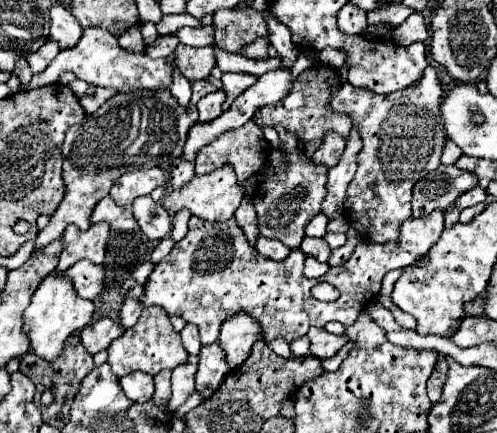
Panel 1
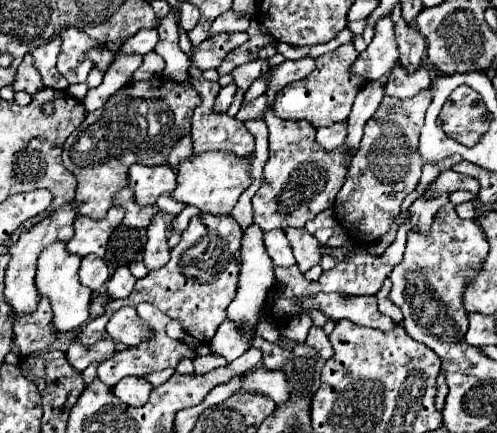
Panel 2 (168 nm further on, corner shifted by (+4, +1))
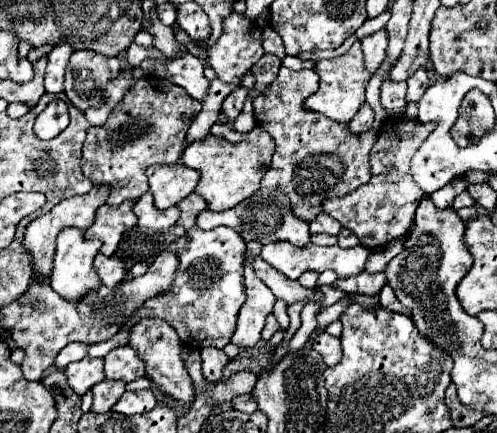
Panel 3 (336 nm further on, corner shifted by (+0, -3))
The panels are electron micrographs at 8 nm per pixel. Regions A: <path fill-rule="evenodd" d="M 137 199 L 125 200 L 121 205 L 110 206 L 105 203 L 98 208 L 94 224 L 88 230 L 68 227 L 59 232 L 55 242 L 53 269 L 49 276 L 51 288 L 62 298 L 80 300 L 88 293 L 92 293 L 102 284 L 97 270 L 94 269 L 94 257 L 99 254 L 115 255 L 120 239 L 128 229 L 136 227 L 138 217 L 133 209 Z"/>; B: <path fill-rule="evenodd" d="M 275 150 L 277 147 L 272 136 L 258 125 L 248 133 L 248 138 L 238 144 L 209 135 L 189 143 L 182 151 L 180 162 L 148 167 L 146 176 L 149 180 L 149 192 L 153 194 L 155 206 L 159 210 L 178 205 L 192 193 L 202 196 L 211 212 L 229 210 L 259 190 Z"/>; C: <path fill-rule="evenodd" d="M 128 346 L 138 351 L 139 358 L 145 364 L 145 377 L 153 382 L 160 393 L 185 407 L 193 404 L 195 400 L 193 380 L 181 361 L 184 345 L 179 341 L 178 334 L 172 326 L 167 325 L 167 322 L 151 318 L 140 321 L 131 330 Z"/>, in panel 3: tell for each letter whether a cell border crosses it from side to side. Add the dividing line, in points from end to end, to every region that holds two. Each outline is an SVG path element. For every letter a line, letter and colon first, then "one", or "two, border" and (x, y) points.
A: two, border (85, 231), (84, 235), (87, 238), (96, 238), (102, 243), (98, 250), (99, 252)
B: two, border (180, 162), (195, 169), (199, 174), (199, 181), (193, 189), (194, 192)
C: one

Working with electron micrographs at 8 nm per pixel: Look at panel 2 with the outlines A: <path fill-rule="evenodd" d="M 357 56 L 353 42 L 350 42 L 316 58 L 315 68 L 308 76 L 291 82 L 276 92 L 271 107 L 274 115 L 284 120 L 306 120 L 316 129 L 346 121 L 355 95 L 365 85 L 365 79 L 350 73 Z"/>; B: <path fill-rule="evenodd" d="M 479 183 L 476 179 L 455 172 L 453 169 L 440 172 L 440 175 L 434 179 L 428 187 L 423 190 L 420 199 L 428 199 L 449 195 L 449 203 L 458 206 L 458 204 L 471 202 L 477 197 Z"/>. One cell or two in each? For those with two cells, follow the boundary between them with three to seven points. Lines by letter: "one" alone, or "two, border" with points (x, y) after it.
A: one
B: two, border (476, 194), (469, 190), (457, 190), (449, 195)

